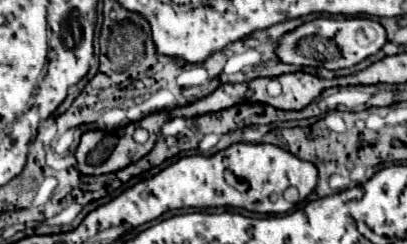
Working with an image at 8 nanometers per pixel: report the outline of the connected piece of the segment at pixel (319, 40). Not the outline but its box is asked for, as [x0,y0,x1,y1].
[275,17,387,69]

